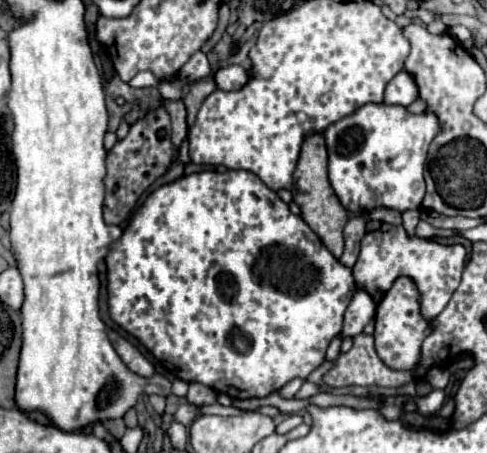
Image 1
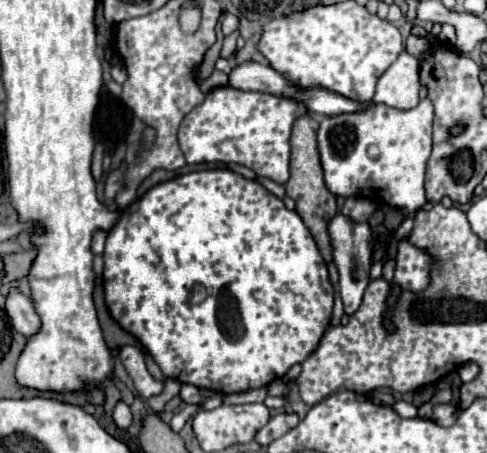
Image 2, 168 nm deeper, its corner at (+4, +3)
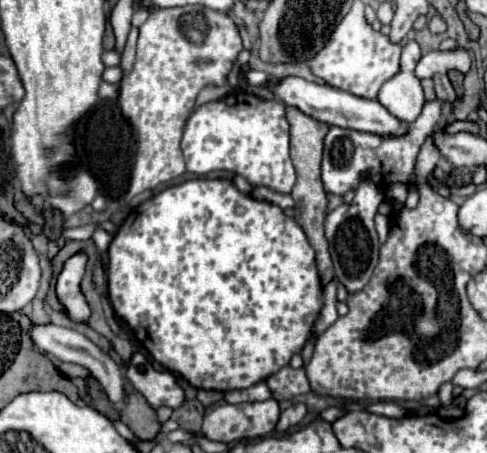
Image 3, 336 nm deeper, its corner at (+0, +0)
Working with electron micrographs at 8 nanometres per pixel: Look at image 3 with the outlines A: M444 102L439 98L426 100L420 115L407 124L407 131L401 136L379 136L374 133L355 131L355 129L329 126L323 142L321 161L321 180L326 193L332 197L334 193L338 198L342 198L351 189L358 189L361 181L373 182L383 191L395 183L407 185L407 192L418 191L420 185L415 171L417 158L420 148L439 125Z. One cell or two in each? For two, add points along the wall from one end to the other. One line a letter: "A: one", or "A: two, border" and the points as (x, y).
A: one

